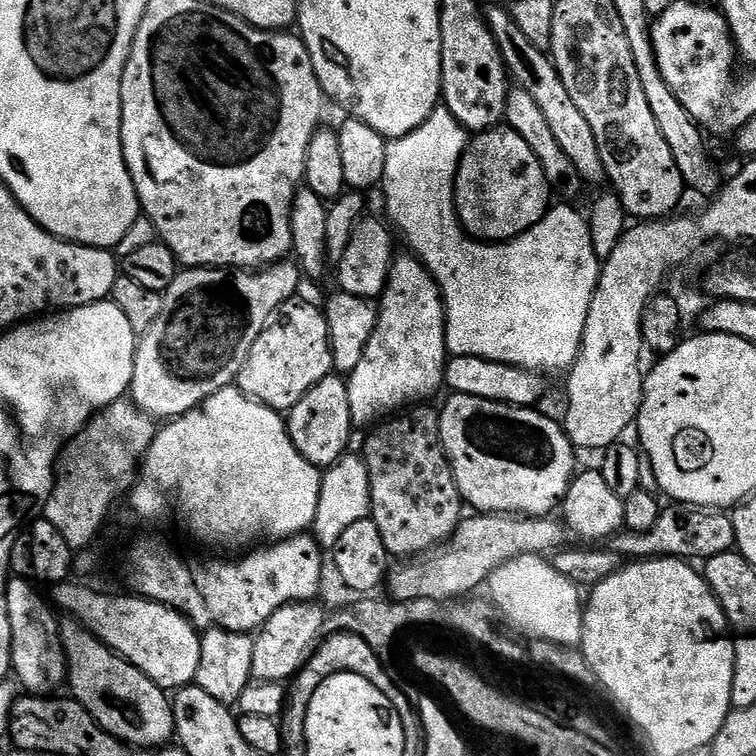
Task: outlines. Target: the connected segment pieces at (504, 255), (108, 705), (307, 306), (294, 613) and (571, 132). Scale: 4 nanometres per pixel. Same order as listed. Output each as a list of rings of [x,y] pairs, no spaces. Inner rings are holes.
[[[437,106],[430,114],[430,118],[426,118],[426,122],[422,122],[422,126],[418,126],[418,130],[414,130],[410,134],[406,134],[402,138],[391,141],[386,150],[386,170],[384,171],[384,179],[382,181],[382,189],[384,188],[384,204],[388,207],[388,216],[396,223],[395,231],[404,235],[404,240],[409,244],[411,255],[415,256],[428,273],[432,275],[437,284],[440,286],[440,295],[444,298],[444,317],[446,318],[446,342],[448,350],[452,356],[473,356],[474,358],[486,358],[494,362],[502,362],[503,364],[513,364],[519,368],[525,368],[531,372],[541,374],[549,374],[548,372],[567,373],[571,369],[572,363],[576,361],[576,355],[580,353],[580,343],[582,342],[582,334],[586,326],[586,314],[590,310],[590,302],[592,295],[596,289],[596,283],[600,277],[602,260],[596,256],[595,250],[591,244],[591,232],[589,230],[589,221],[586,219],[585,213],[575,212],[573,205],[568,202],[560,202],[549,207],[548,213],[538,221],[533,228],[526,230],[515,240],[507,242],[481,242],[473,240],[460,224],[460,219],[456,217],[456,171],[460,165],[460,159],[464,156],[464,149],[468,147],[470,136],[465,128],[458,122],[458,118],[454,118],[454,114],[450,114],[450,110],[443,106]]]
[[[64,618],[59,621],[60,641],[64,647],[64,658],[68,662],[66,673],[67,687],[72,687],[71,695],[90,715],[107,730],[111,736],[117,736],[122,742],[134,748],[163,748],[173,739],[176,727],[172,713],[172,701],[169,693],[160,688],[142,670],[130,666],[116,653],[100,641],[97,636],[90,634],[78,621]]]
[[[293,298],[287,300],[278,310],[274,310],[270,323],[258,334],[242,370],[234,381],[235,387],[245,392],[251,400],[257,400],[274,411],[287,414],[295,404],[308,393],[322,378],[333,375],[332,351],[330,350],[330,330],[326,326],[323,307],[311,304],[308,300]]]
[[[316,602],[287,604],[259,628],[253,639],[252,676],[256,680],[288,682],[292,675],[295,677],[299,673],[306,655],[317,643],[322,630],[326,612],[318,605]]]
[[[492,6],[489,9],[487,7],[484,13],[485,20],[495,36],[495,41],[498,42],[499,52],[502,54],[504,67],[508,69],[509,77],[519,87],[524,88],[526,94],[530,94],[530,98],[534,98],[534,103],[538,105],[538,110],[542,110],[546,123],[554,133],[555,140],[558,141],[558,146],[562,146],[566,158],[570,158],[570,162],[574,162],[574,170],[578,170],[585,185],[604,184],[606,177],[602,156],[599,154],[598,144],[590,128],[590,123],[587,122],[586,116],[574,106],[574,101],[570,98],[569,91],[563,86],[562,78],[559,77],[551,55],[532,45],[511,18],[509,9]]]

